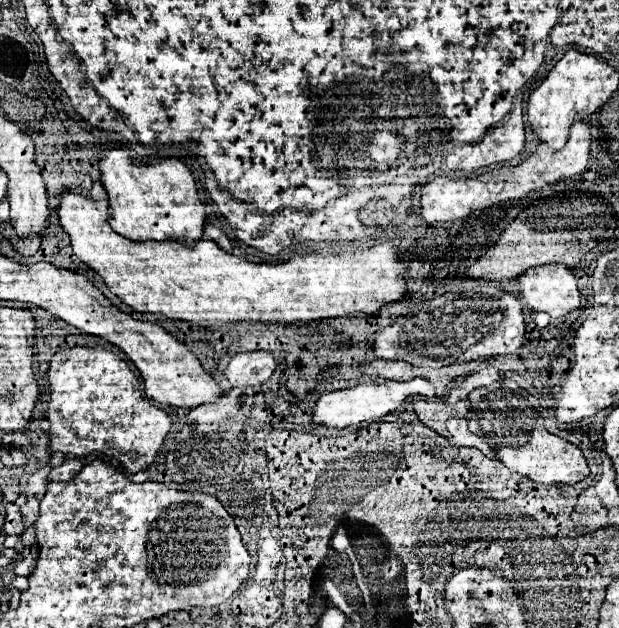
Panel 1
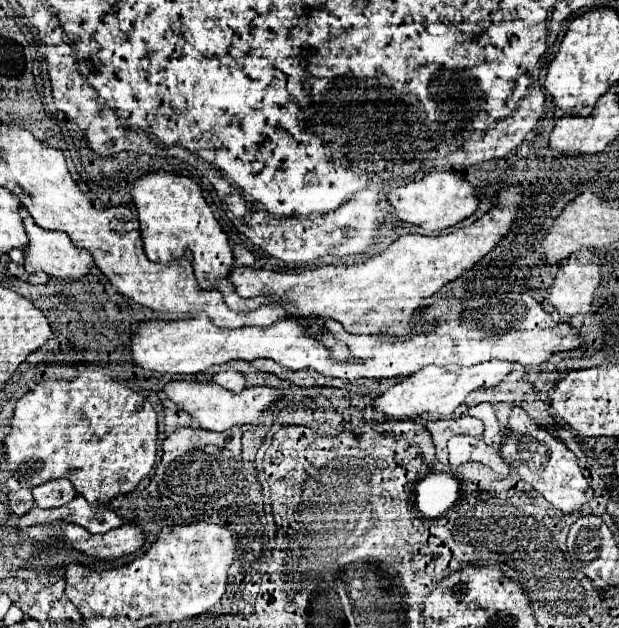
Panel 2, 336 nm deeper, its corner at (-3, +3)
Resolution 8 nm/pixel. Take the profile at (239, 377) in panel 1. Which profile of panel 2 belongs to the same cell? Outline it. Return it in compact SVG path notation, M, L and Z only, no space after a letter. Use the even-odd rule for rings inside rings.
M230 369L230 371L224 371L224 373L216 373L216 375L212 377L212 381L214 381L216 385L232 391L232 393L240 393L240 391L246 387L246 385L244 385L244 375L238 373L238 371L232 371L232 369Z

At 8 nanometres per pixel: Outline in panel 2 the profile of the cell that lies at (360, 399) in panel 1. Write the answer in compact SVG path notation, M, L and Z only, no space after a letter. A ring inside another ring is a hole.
M486 361L474 367L462 367L458 371L446 371L444 367L424 367L418 373L402 379L394 387L390 387L382 397L374 399L374 409L382 411L386 415L404 415L404 417L416 417L422 413L434 413L434 415L452 415L458 405L464 403L466 395L476 389L490 389L496 387L508 373L512 371L510 361Z

